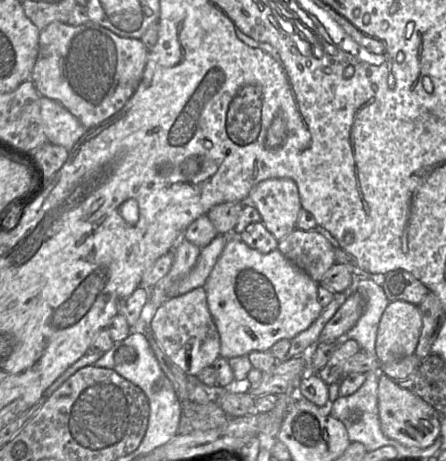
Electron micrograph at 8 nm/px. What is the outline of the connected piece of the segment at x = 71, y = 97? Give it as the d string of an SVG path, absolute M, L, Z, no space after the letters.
M52 22L39 34L38 55L30 80L41 96L61 103L80 123L91 129L119 112L132 97L143 77L148 51L140 39L121 37L89 22L73 26Z

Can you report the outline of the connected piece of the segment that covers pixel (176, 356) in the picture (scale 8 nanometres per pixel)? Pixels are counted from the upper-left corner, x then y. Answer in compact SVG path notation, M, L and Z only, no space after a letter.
M203 287L165 301L153 315L149 332L164 353L187 376L197 376L202 369L212 366L220 356L220 336L209 311Z

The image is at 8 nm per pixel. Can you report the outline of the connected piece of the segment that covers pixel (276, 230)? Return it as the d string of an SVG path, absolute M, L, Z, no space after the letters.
M270 178L256 184L248 201L257 209L261 222L277 241L297 228L302 209L297 184L290 178Z

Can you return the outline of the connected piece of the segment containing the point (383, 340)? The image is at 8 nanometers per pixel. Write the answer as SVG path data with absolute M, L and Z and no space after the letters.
M403 300L391 301L381 317L377 332L376 355L380 363L398 361L414 354L422 325L417 305Z

